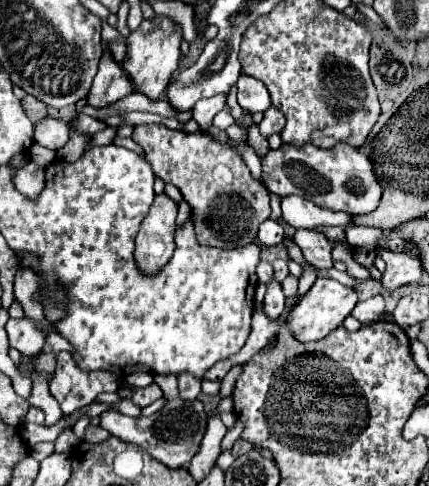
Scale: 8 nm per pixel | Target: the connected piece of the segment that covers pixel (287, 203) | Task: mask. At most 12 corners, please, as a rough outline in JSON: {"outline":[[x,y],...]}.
{"outline":[[299,195],[281,201],[283,217],[295,229],[353,223],[353,215],[321,211]]}

